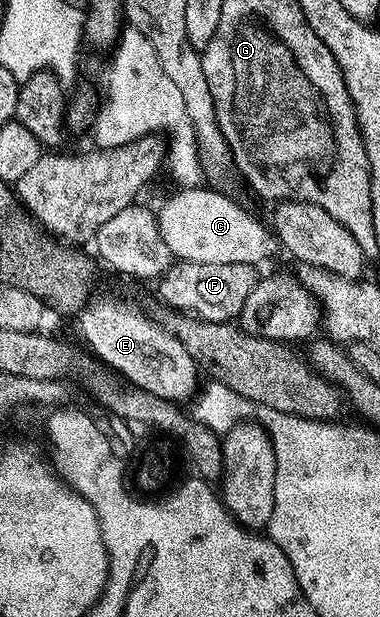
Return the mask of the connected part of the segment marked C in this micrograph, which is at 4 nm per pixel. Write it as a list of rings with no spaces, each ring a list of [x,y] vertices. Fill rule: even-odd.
[[[184,188],[156,214],[162,237],[178,262],[243,263],[257,267],[260,261],[278,252],[279,242],[266,226],[265,230],[225,194],[205,188]]]

